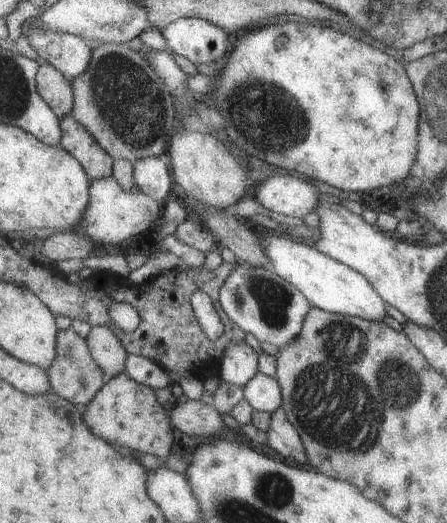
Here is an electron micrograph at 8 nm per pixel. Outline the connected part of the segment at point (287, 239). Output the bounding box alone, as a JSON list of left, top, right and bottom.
[261,232,388,322]

